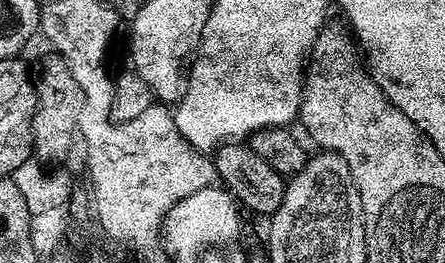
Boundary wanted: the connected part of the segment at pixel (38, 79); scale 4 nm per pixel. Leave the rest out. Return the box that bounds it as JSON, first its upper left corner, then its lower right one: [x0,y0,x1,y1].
[32,53,84,164]

